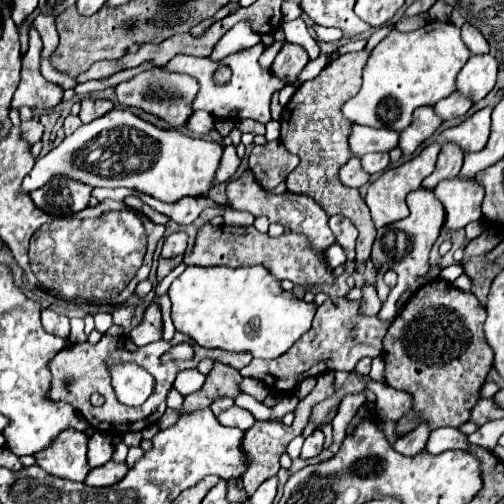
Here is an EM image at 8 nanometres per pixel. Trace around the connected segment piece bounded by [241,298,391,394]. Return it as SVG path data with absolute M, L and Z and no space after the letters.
M329 298L319 306L313 326L305 332L289 352L277 360L253 360L241 370L241 376L265 382L279 394L293 394L293 390L309 376L319 376L327 370L351 373L357 362L365 356L381 356L381 340L391 326L391 320L379 320L377 316L367 316L361 310L361 302L351 302L345 298Z

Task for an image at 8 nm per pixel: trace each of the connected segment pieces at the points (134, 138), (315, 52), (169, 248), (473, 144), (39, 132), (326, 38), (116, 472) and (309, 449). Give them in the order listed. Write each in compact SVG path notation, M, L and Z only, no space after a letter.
M113 108L105 116L93 120L91 124L83 124L71 136L67 136L57 148L53 148L43 158L37 158L33 170L23 178L23 190L33 192L47 184L53 176L63 174L73 180L81 180L89 186L103 186L103 188L131 188L137 192L145 192L161 202L177 202L183 196L205 196L211 188L215 170L219 168L221 160L221 146L217 142L191 138L181 134L179 130L163 130L153 126L151 122L141 120L129 108Z
M295 18L291 22L283 22L283 32L285 32L285 38L289 42L295 42L295 44L301 44L307 52L309 52L309 58L315 60L319 56L319 46L317 42L311 38L303 18Z
M175 232L175 234L171 234L169 238L165 238L161 256L163 256L163 258L173 258L173 256L183 254L185 248L187 248L187 234L185 234L185 232Z
M483 108L465 122L461 122L459 126L445 130L441 136L443 140L459 144L465 152L477 152L485 148L489 132L491 132L491 108Z
M27 120L27 122L21 122L21 130L23 130L23 136L29 144L35 144L37 140L41 140L43 136L43 124L39 120Z
M319 25L313 26L317 39L324 42L333 42L342 38L343 33L339 28L323 27Z
M111 460L99 468L93 468L89 472L85 484L89 484L89 486L111 486L111 484L117 484L119 480L123 480L127 472L129 472L127 464L117 464Z
M315 430L311 436L305 438L305 444L303 444L303 450L301 450L301 458L303 460L315 458L321 450L323 450L323 432Z

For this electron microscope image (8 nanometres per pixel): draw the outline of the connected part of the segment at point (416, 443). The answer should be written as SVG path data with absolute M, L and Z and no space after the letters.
M421 424L417 426L413 432L409 432L407 436L395 440L391 444L391 448L395 452L401 452L403 456L415 456L421 452L421 448L425 448L425 442L427 442L427 436L429 436L429 426L427 424Z

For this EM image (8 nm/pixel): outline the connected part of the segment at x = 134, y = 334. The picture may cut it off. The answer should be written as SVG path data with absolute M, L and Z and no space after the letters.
M153 302L145 311L143 324L139 324L135 330L132 330L128 338L131 338L137 347L143 347L162 339L162 326L161 310L159 306Z

